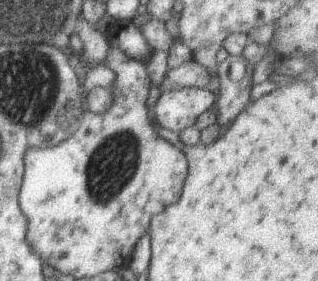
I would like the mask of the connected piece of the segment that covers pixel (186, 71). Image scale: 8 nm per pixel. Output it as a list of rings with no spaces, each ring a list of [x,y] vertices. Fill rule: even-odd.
[[[195,57],[178,68],[168,69],[164,80],[162,80],[160,92],[172,92],[172,90],[187,87],[206,87],[210,79],[211,75],[208,69],[199,64],[198,58]]]

